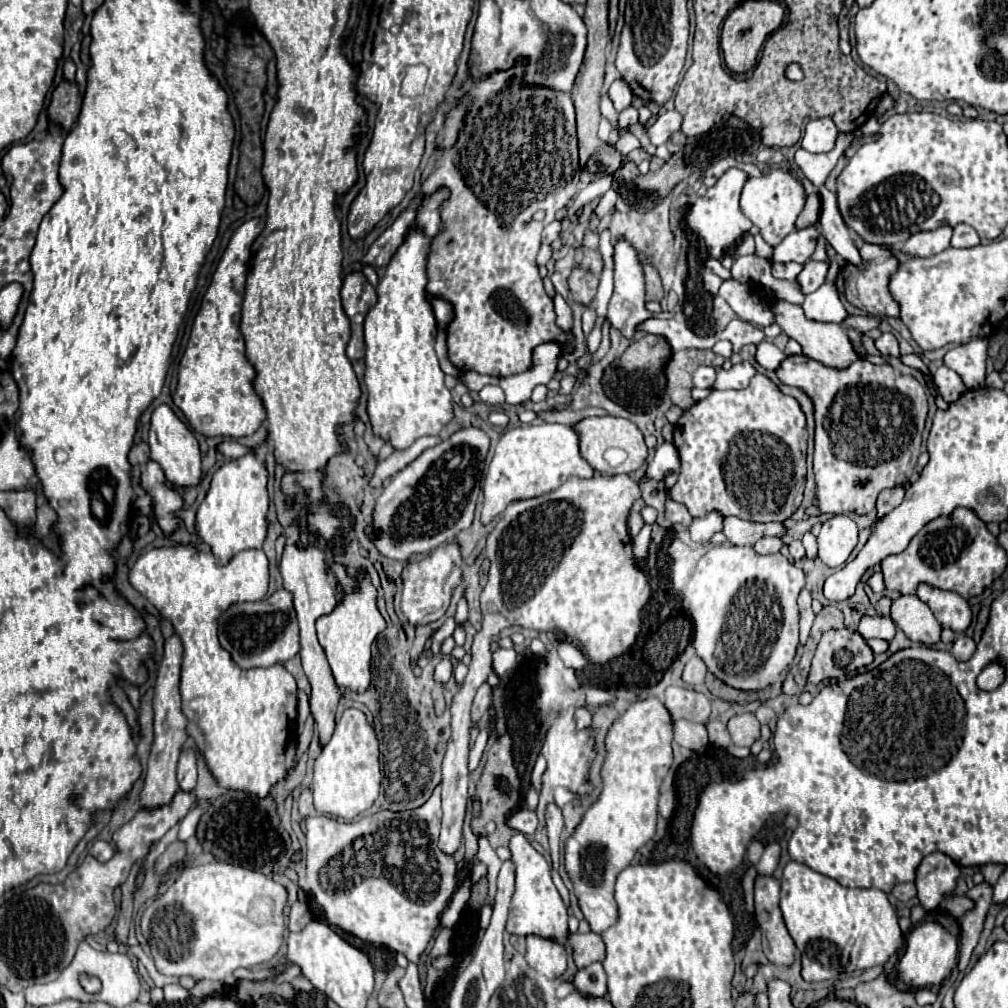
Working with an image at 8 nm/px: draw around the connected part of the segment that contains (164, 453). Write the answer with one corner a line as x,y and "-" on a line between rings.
166,403
158,405
152,411
148,445
150,445
150,457
160,463
160,467
170,483
174,483
176,487
192,487
200,481
200,473
202,473
200,457
202,457
202,453
200,453
198,441
196,441
194,433
188,429
188,425
184,421
180,421
178,415
172,411
172,407

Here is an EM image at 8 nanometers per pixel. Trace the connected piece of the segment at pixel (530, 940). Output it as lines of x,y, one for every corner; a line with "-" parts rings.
528,935
526,937
526,963
536,969
538,973
554,979
564,973
566,969
566,951
560,943
550,939

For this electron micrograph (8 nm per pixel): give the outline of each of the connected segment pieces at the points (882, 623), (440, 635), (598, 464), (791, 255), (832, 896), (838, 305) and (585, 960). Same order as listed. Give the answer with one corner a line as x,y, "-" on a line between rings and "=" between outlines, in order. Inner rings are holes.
862,617
860,625
858,625
858,633
862,633
862,637
872,639
886,639
892,641
896,635
896,623
890,617
=
446,617
444,623
440,625
440,629
438,629
438,631
434,633
434,637
432,637
432,647
430,647
432,655
440,655
440,645
442,645
442,641
444,641
446,637
450,637
450,635
454,633
454,629
456,629
454,619
452,619
452,617
=
604,415
604,417
586,417
586,419
580,419
576,425
574,425
578,437
580,437
580,453
582,457
590,463
590,467
594,471
600,471
600,473
606,473
606,475
616,475
616,473
632,473
636,471
648,457
648,449
644,445
644,439
642,439
642,431
628,419
620,419
620,417
612,417
612,415
-
608,449
622,449
626,453
626,459
622,461
622,465
618,467
612,467
606,459
604,459
604,453
=
810,225
800,231
792,231
788,237
784,237
774,249
772,249
772,261
774,263
806,263
816,247
816,237
820,235
820,229
816,225
=
790,861
784,867
780,909
790,937
802,955
804,981
826,981
840,973
884,965
904,945
898,915
884,891
844,887
798,861
=
826,241
826,253
830,259
830,269
826,283
816,289
814,293
806,295
806,301
802,303
804,315
812,321
822,321
822,323
842,323
846,317
846,309
840,301
838,289
836,289
836,275
838,275
838,263
836,263
836,251
828,245
=
568,933
566,945
572,947
572,957
576,967
586,967
594,961
602,961
604,957
604,941
598,933

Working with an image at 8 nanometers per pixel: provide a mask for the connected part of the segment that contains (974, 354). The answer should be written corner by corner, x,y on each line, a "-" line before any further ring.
980,341
958,345
944,355
944,365
956,371
968,389
984,387
986,361
980,361

